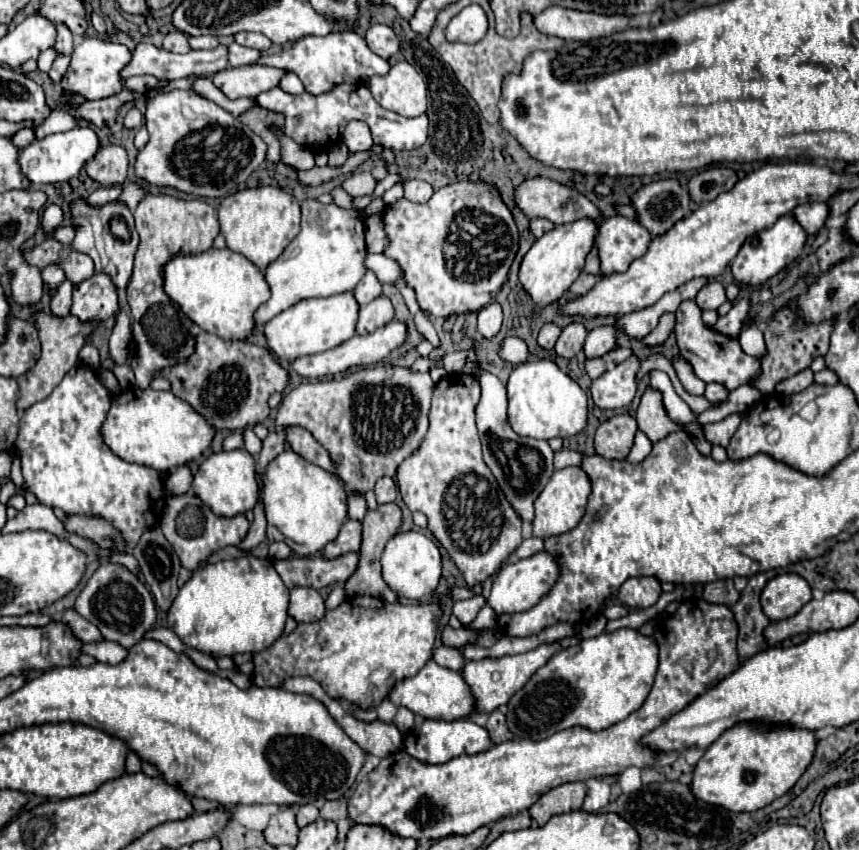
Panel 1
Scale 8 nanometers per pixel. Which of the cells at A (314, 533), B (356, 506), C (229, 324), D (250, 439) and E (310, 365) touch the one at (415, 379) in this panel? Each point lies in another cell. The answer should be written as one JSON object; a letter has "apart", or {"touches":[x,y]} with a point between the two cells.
{"A":{"touches":[343,483]},"B":{"touches":[356,494]},"C":"apart","D":{"touches":[260,450]},"E":{"touches":[341,374]}}

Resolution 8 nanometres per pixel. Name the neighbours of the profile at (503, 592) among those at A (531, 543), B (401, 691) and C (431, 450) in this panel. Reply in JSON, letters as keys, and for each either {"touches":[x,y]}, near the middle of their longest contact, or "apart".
{"A":{"touches":[529,556]},"B":"apart","C":{"touches":[500,567]}}

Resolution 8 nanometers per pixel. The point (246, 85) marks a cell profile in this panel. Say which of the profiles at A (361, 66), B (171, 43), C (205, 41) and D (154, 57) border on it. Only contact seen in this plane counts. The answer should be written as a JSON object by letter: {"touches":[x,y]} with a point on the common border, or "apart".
{"A":{"touches":[272,66]},"B":"apart","C":"apart","D":{"touches":[220,70]}}

